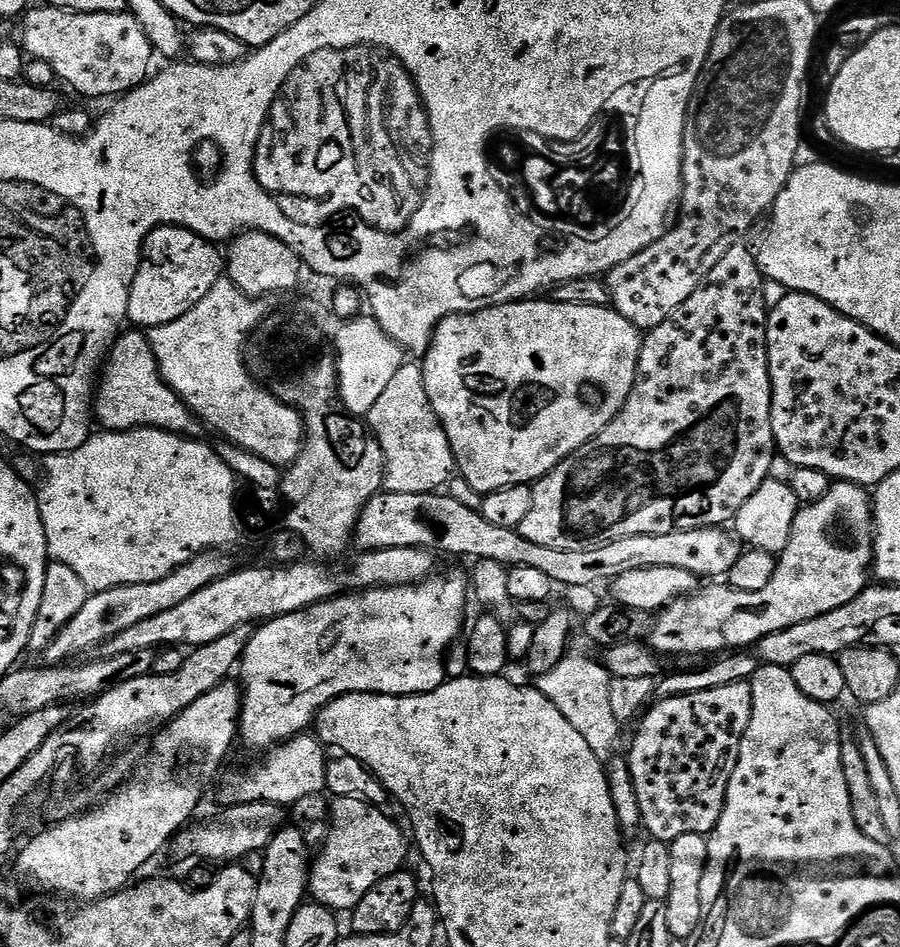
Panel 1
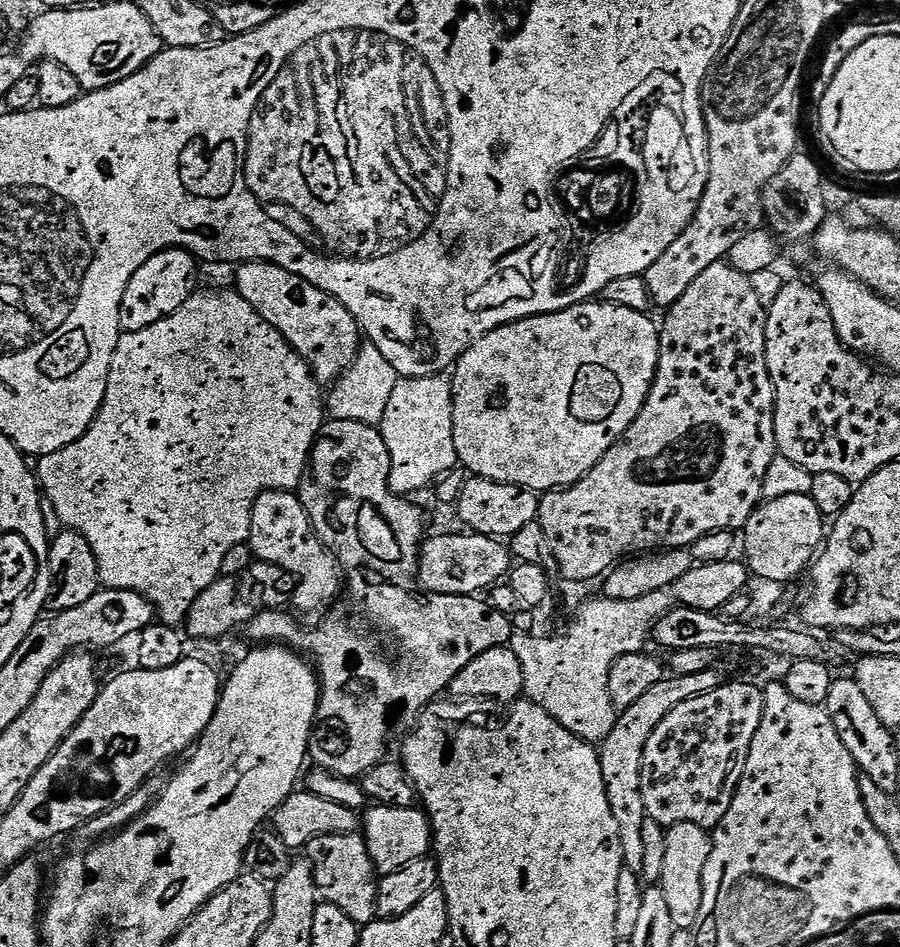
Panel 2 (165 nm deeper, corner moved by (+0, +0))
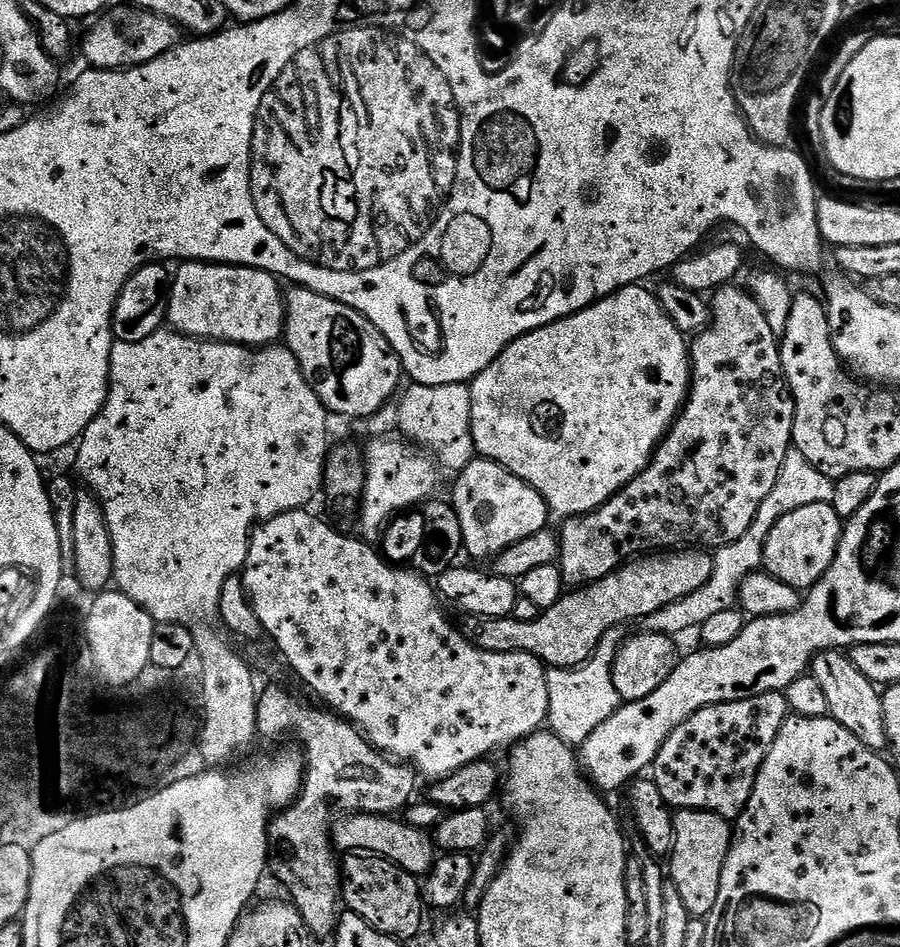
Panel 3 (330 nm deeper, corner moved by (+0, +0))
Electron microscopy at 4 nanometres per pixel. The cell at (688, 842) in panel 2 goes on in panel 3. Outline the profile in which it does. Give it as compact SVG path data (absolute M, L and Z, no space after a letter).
M685 808L673 815L674 822L674 846L672 854L667 861L670 882L678 890L679 897L688 911L689 917L707 918L710 910L714 910L714 901L718 899L718 882L722 876L722 866L726 862L726 854L732 845L733 825L720 817L717 812L706 810L694 810Z

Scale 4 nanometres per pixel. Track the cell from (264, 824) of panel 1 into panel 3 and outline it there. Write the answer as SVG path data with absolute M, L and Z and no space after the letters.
M361 812L341 815L331 825L330 839L341 853L349 851L352 854L378 856L389 860L415 878L430 871L438 859L438 849L433 837L425 829L415 828L406 824L403 819L392 816L371 816Z

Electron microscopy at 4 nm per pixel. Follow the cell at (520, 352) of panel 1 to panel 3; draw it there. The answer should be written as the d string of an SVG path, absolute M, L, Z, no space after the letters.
M629 284L627 288L617 288L615 292L605 296L592 304L589 308L584 308L581 312L575 312L573 316L568 316L564 320L555 320L553 324L542 326L538 330L528 332L524 336L520 336L514 342L510 342L500 352L498 358L494 358L494 362L490 362L490 366L486 366L486 370L482 370L470 381L470 389L472 391L472 441L476 447L476 456L485 460L492 460L498 466L502 466L506 470L510 470L510 474L514 474L518 478L522 478L522 482L529 484L534 490L538 490L538 494L542 494L542 498L548 504L549 513L553 517L560 516L559 518L567 518L569 516L581 516L587 512L592 512L596 508L601 508L613 494L625 488L626 485L635 476L638 475L648 464L652 458L652 453L660 445L664 435L672 426L672 421L680 415L680 410L684 406L684 401L687 399L690 391L690 344L686 339L684 333L678 330L678 326L674 326L674 322L662 310L660 303L656 301L656 296L653 291L644 289L640 284Z

